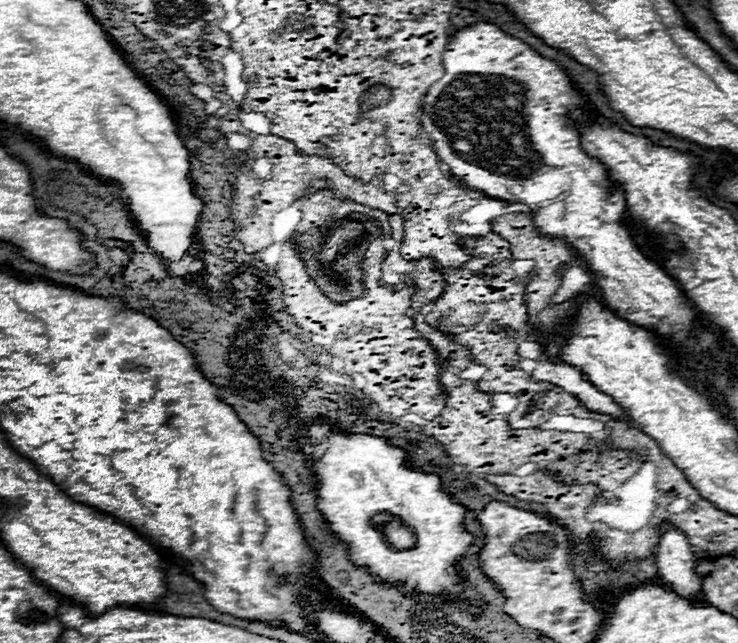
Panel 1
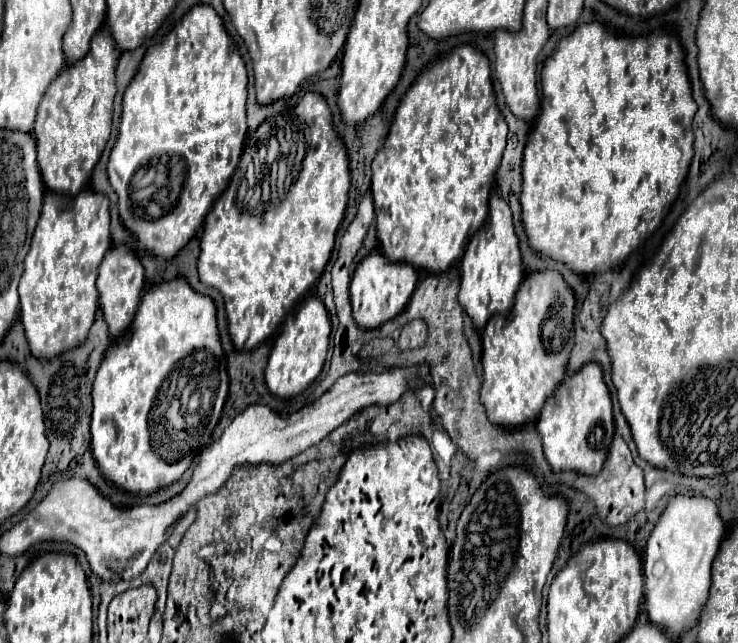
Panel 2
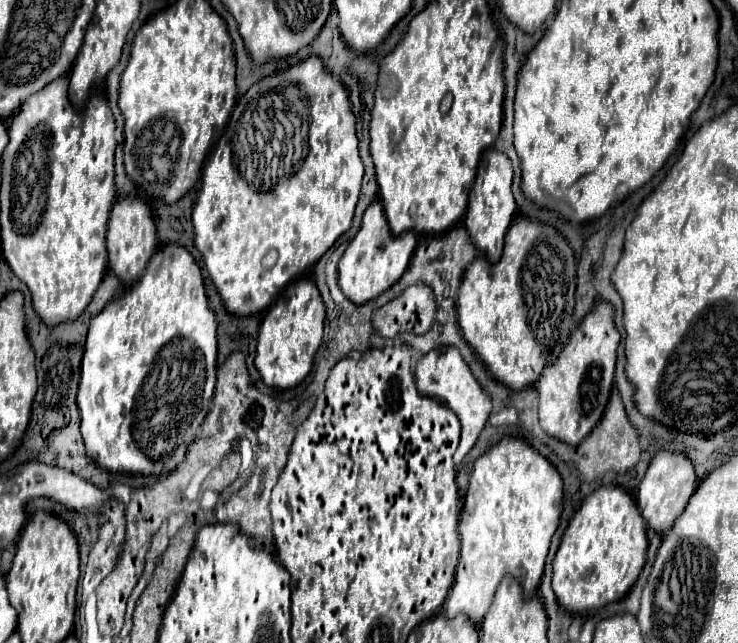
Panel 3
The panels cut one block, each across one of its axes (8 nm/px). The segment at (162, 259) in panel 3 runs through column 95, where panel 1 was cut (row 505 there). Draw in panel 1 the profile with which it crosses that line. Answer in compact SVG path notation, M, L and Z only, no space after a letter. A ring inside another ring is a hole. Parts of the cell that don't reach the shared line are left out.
M314 424L308 430L302 452L314 456L314 472L320 484L318 510L324 512L332 532L350 546L350 560L368 566L382 580L404 582L410 590L454 598L462 590L456 562L470 546L472 534L462 528L466 508L452 502L450 494L442 490L440 478L414 470L404 462L406 452L390 446L384 438L344 434L326 424ZM382 512L400 520L416 536L412 548L398 550L388 544L382 524L372 522Z

